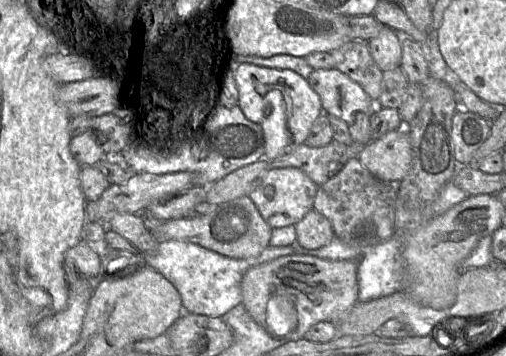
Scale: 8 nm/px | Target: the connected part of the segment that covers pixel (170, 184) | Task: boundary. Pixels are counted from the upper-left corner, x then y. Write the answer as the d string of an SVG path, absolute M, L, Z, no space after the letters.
M187 171L166 174L134 174L126 184L110 185L97 200L86 201L85 213L87 222L101 222L107 226L109 220L115 214L140 214L149 205L166 195L179 192L181 190L188 190L199 185L204 185L204 175L195 175Z

